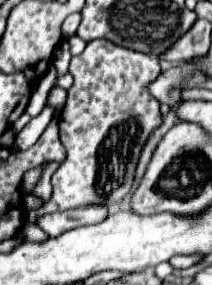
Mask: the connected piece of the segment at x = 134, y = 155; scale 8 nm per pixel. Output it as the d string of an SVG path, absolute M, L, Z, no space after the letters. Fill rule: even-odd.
M92 40L80 56L72 58L70 74L74 84L68 88L66 104L58 116L66 158L52 176L50 200L26 212L28 224L48 212L62 212L90 202L112 204L122 200L132 188L134 168L150 132L162 122L158 100L142 90L146 82L160 74L156 58L110 44L110 40Z

